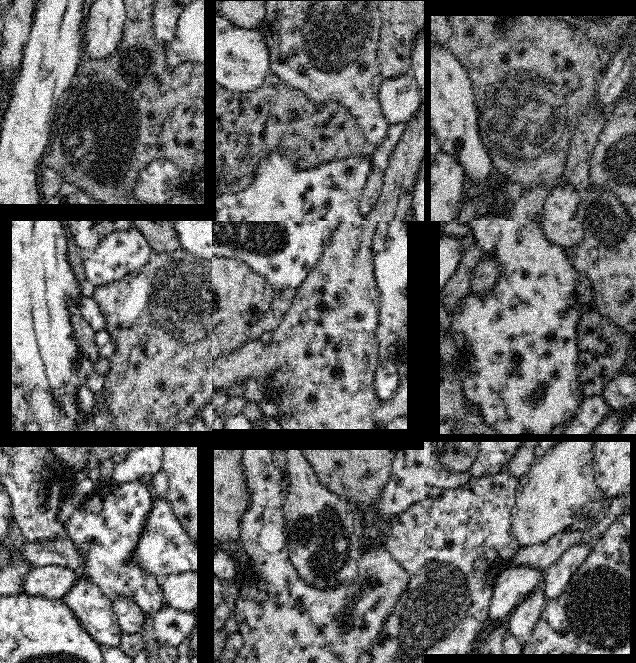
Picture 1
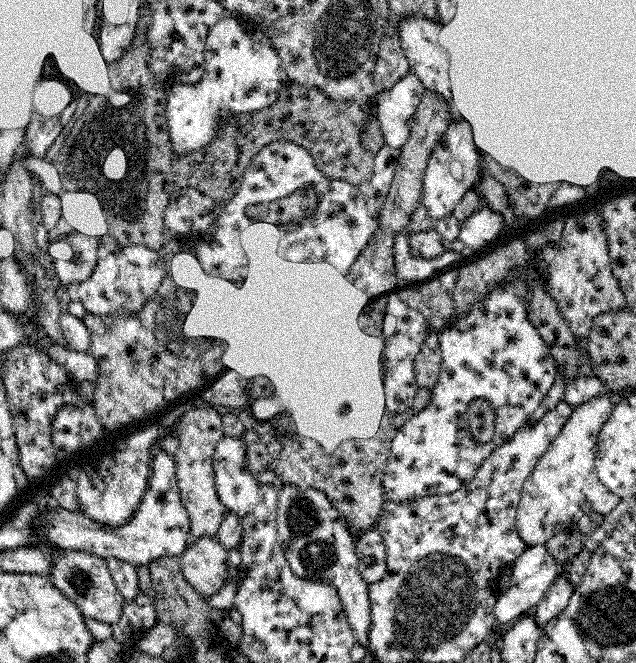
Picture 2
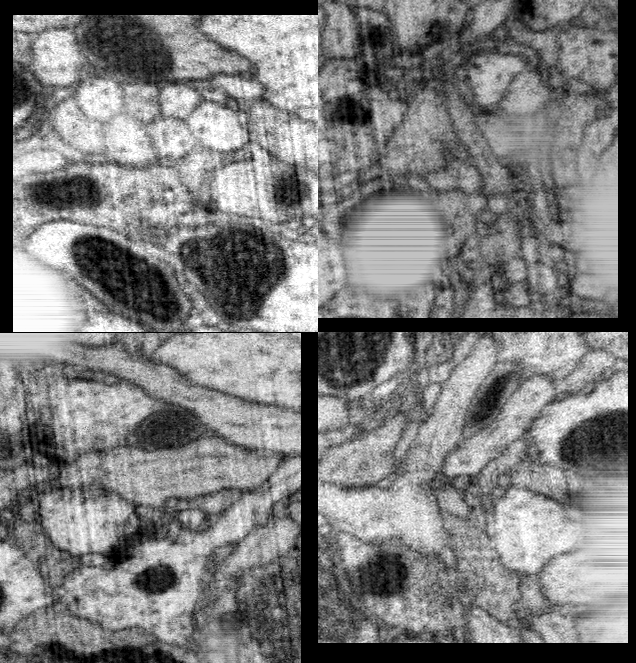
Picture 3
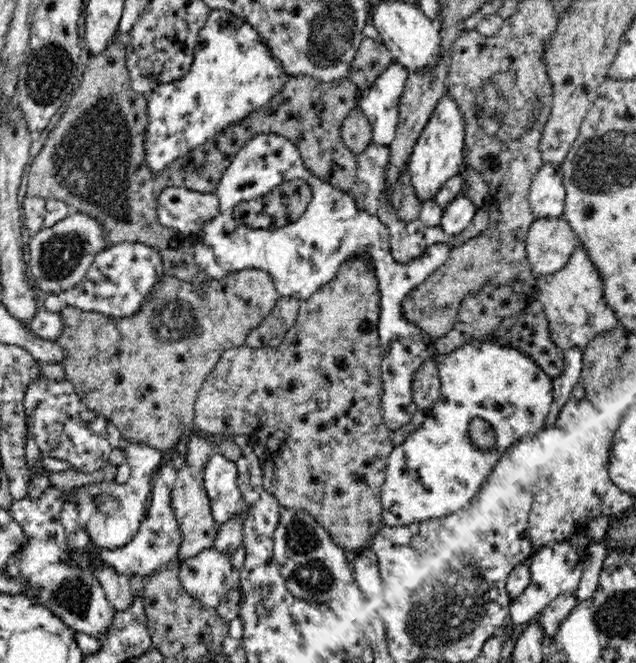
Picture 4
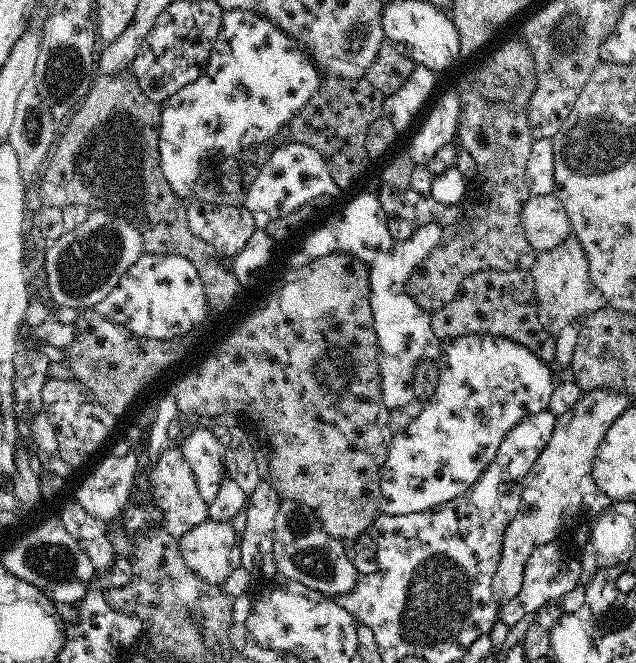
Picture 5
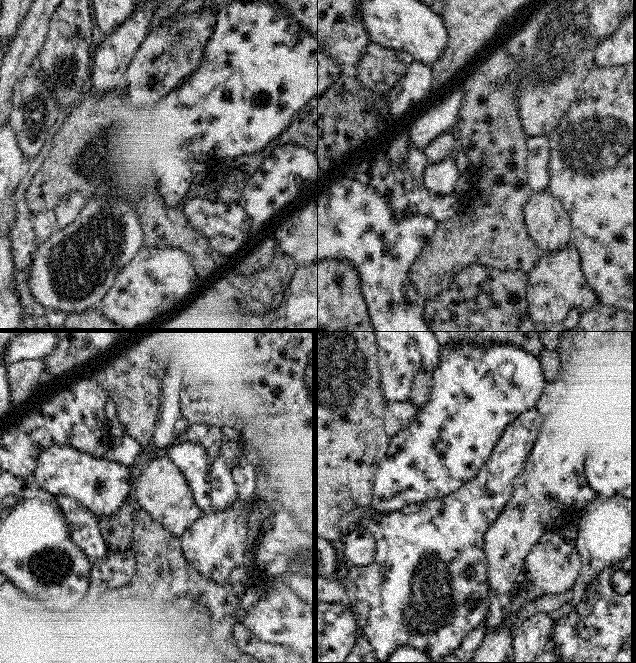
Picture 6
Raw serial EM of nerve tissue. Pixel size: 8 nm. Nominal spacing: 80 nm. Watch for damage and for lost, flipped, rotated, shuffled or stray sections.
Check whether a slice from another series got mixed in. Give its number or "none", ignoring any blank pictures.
3

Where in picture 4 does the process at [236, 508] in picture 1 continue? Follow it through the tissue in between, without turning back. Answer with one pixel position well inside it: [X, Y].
[190, 501]

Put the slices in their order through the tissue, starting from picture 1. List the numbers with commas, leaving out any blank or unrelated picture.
1, 2, 4, 5, 6

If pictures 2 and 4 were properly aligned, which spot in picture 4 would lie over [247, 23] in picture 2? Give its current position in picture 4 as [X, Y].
[234, 21]

